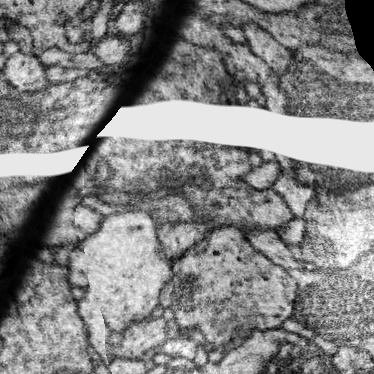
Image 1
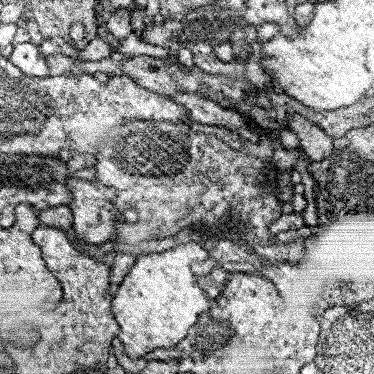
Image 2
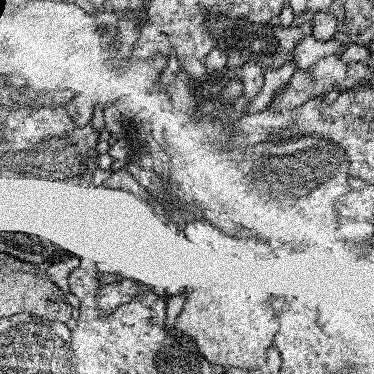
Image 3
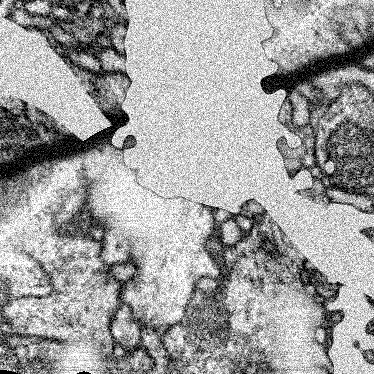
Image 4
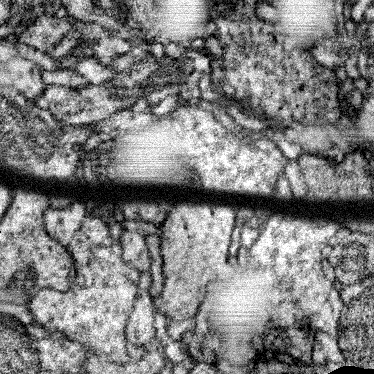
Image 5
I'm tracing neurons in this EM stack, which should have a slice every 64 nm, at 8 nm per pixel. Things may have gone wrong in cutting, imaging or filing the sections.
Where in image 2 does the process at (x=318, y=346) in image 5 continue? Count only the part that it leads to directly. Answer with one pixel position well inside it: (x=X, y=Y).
(x=311, y=372)

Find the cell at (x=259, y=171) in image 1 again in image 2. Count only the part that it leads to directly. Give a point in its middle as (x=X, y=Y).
(x=286, y=223)

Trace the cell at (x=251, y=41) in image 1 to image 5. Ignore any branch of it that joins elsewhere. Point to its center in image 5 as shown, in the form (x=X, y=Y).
(x=325, y=139)

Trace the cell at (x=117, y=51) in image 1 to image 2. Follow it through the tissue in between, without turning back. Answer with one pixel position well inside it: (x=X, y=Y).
(x=96, y=50)

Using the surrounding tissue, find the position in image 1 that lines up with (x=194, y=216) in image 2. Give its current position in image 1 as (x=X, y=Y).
(x=161, y=170)

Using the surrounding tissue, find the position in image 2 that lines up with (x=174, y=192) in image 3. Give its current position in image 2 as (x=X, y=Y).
(x=225, y=219)

